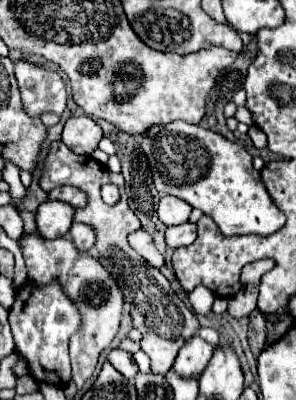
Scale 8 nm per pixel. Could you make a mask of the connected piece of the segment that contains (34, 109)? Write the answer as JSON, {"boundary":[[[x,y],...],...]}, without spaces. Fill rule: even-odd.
{"boundary":[[[16,60],[16,80],[22,92],[24,110],[32,116],[44,112],[62,114],[66,108],[66,82],[58,72],[28,60]]]}

